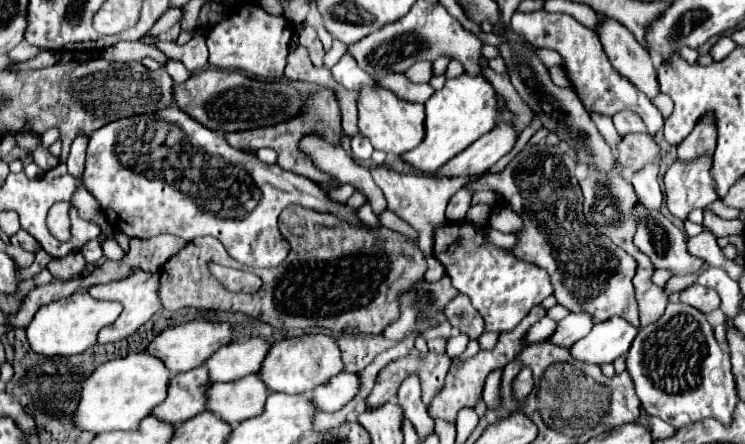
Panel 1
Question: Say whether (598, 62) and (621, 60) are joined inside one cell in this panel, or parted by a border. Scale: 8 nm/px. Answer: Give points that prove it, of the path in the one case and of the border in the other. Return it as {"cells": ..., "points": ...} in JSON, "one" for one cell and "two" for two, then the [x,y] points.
{"cells":"two","points":[[595,30],[612,67],[620,75],[629,79],[643,94],[646,94],[648,99],[652,100]]}

